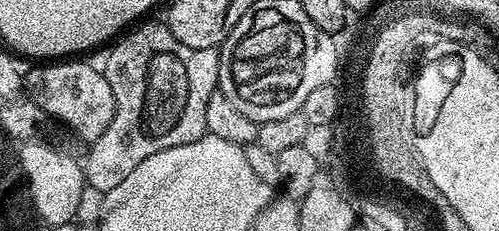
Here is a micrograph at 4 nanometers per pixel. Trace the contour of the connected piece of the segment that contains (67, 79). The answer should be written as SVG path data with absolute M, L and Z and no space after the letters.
M55 60L50 64L35 64L28 72L28 83L35 86L35 95L39 99L39 104L43 103L43 110L48 119L59 122L67 122L67 126L79 138L84 138L87 144L95 142L105 128L109 128L109 123L113 120L115 111L115 101L113 100L113 88L109 88L109 80L103 74L102 69L90 66L83 60Z

